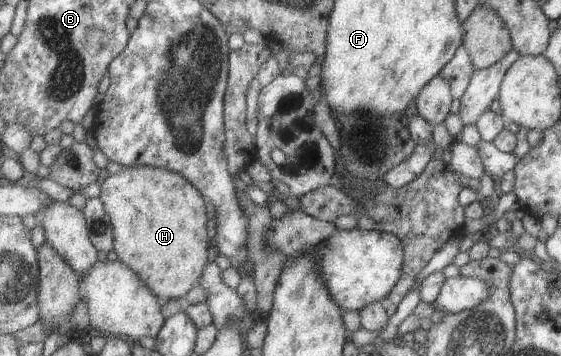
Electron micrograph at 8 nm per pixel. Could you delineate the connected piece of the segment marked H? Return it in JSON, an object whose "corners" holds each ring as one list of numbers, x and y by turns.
{"corners":[[148,165,125,167,116,175,105,175,101,185,103,193,100,197,114,227,114,251,118,258,142,277,143,282,160,301,183,300,184,294,188,294,188,290,201,280,206,267,208,236,202,196,180,173]]}

